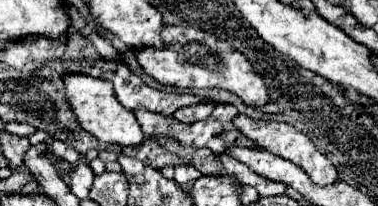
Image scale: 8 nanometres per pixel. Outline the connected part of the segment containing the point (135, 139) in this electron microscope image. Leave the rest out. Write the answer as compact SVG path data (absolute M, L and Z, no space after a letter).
M67 75L65 77L65 87L69 95L69 103L81 123L81 127L91 133L97 141L103 143L117 143L117 145L127 145L127 147L137 147L141 145L147 137L143 135L139 121L133 111L125 109L113 91L113 83L105 79L95 79L89 75Z

